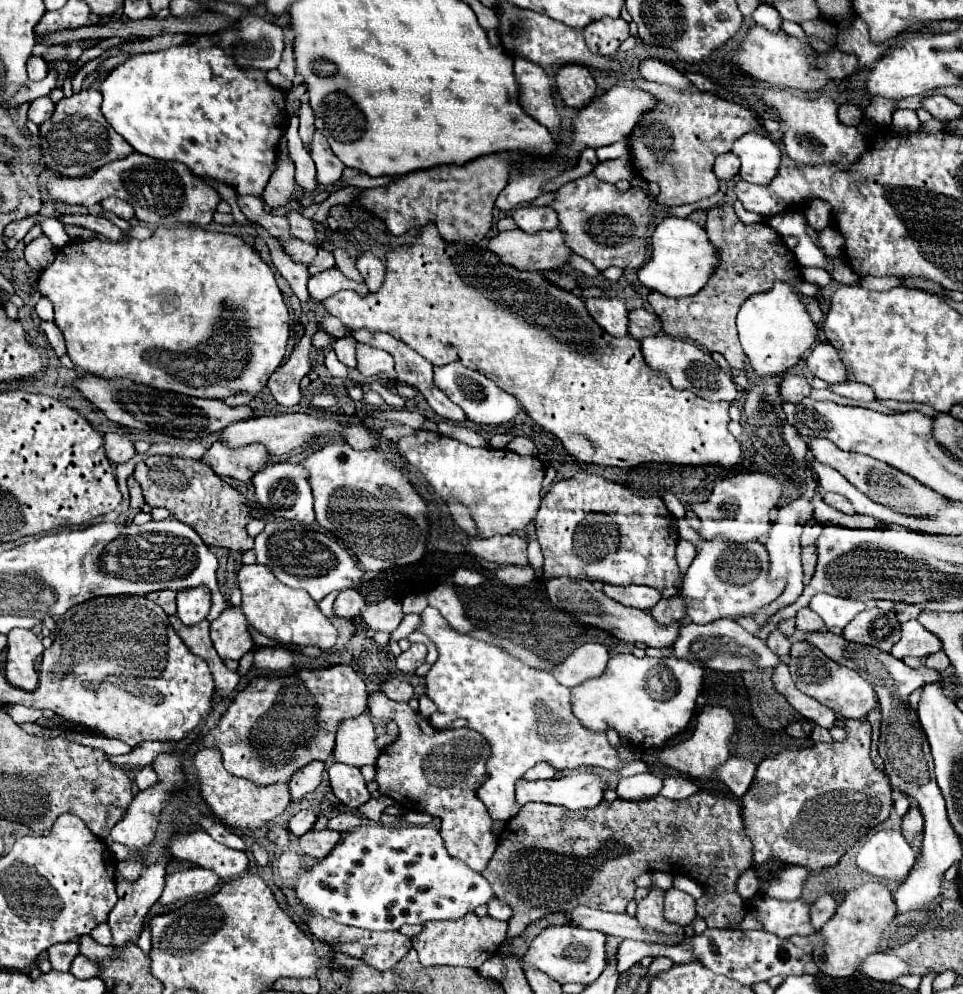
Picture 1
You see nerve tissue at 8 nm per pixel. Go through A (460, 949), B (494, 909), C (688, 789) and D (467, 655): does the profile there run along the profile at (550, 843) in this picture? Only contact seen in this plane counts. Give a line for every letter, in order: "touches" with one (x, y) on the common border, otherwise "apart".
A: touches (507, 931)
B: touches (508, 905)
C: touches (678, 800)
D: touches (514, 814)

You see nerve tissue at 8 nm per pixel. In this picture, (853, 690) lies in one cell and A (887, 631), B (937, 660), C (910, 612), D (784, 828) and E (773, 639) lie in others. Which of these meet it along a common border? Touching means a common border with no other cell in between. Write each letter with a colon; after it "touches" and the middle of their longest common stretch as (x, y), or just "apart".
A: apart
B: apart
C: apart
D: touches (855, 718)
E: touches (790, 650)

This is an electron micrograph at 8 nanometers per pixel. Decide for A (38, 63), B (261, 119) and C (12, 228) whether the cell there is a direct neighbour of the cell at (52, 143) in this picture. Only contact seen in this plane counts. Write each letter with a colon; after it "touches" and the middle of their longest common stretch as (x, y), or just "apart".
A: apart
B: touches (109, 122)
C: apart

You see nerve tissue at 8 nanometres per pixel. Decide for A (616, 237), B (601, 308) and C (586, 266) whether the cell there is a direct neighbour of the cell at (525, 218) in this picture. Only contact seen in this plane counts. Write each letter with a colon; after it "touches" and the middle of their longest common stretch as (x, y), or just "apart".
A: touches (553, 210)
B: apart
C: apart

